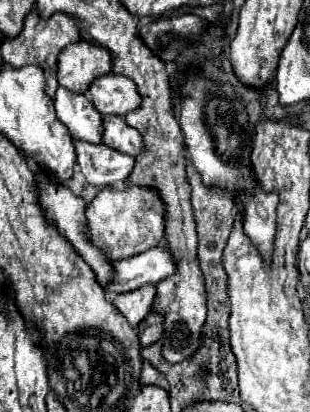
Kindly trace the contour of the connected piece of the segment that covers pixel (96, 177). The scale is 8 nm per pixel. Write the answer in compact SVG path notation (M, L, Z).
M76 141L76 155L86 181L94 187L122 185L134 169L134 157L118 153L108 145L90 145Z

